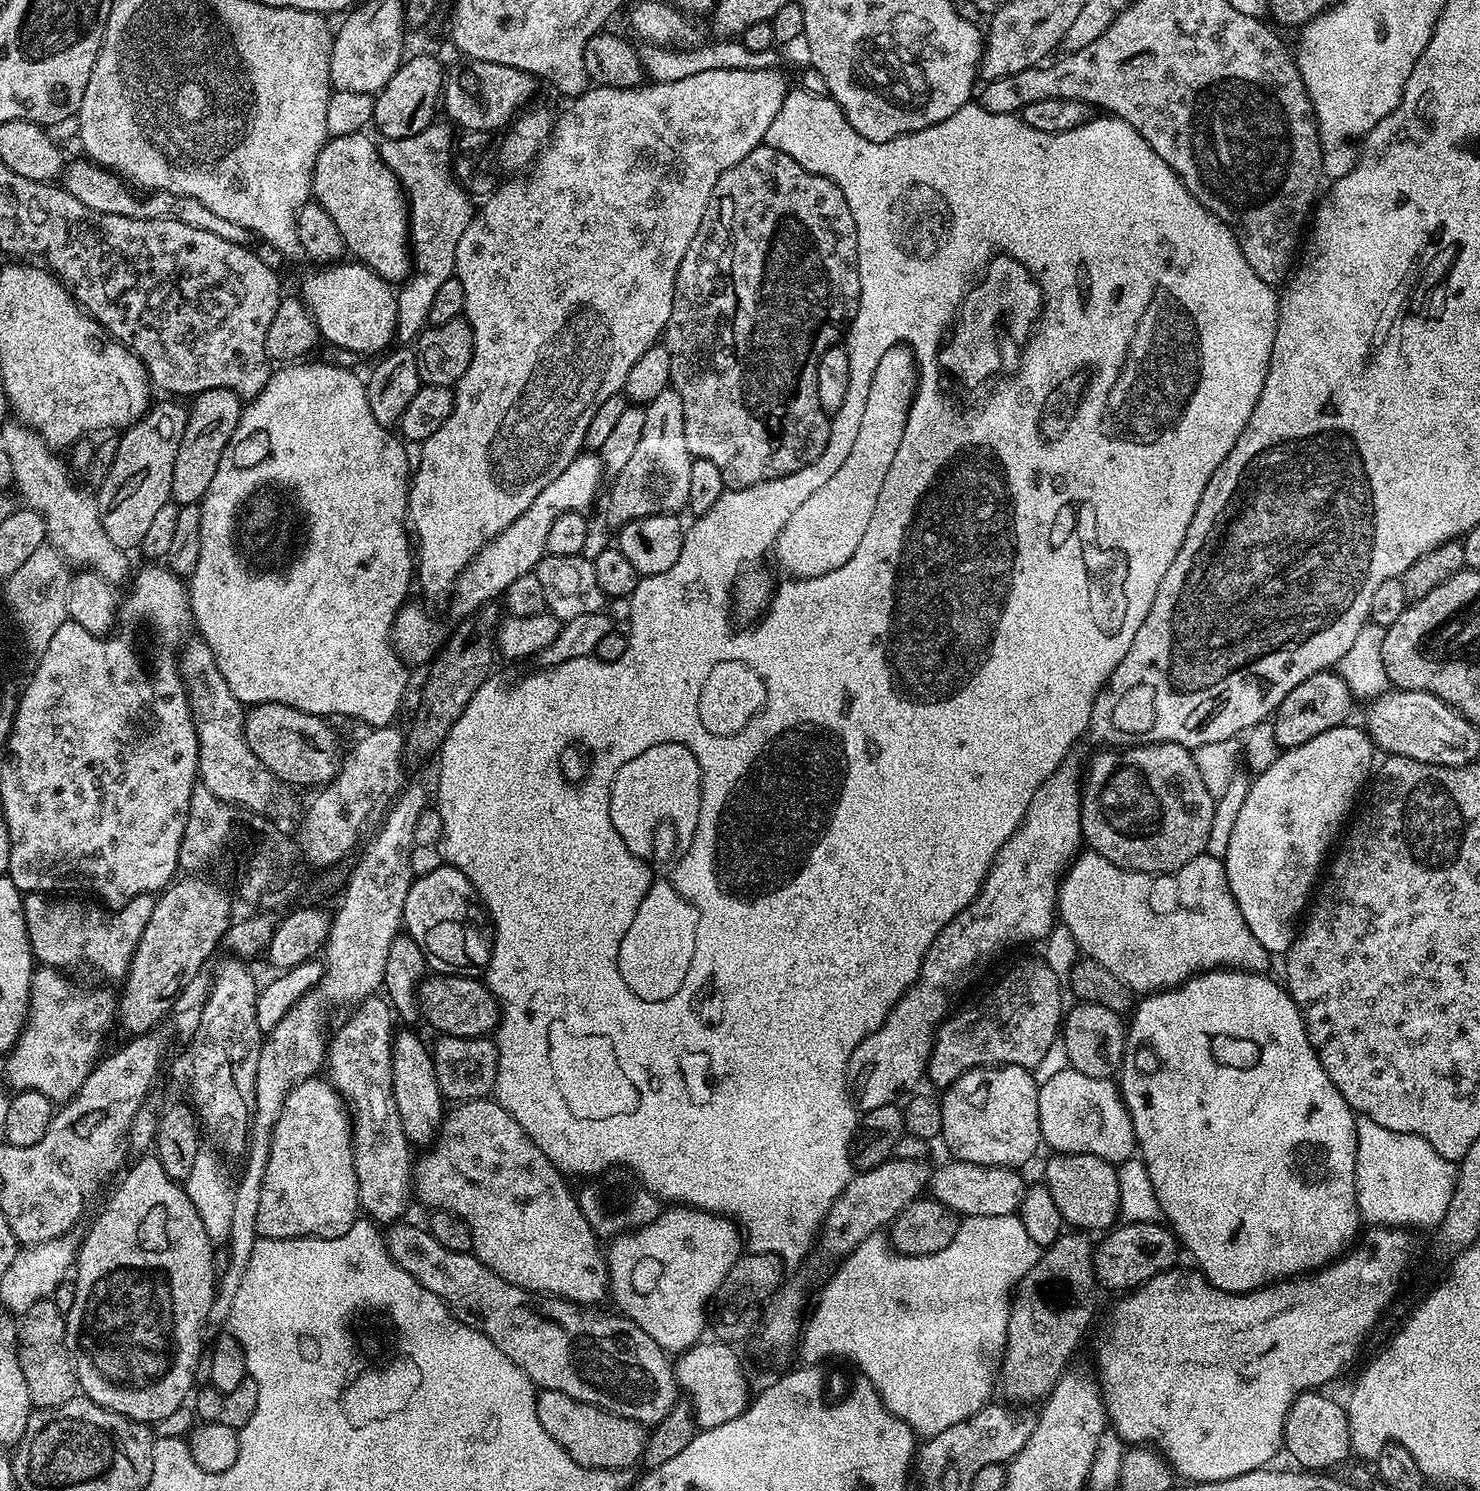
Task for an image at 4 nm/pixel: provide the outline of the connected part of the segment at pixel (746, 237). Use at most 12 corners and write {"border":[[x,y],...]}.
{"border":[[766,143],[726,170],[662,343],[686,446],[749,488],[832,429],[854,214]]}

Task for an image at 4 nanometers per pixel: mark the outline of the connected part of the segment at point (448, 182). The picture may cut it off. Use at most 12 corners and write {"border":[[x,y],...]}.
{"border":[[434,122],[379,141],[410,213],[412,273],[396,340],[428,324],[453,279],[473,197],[452,170],[454,132]]}

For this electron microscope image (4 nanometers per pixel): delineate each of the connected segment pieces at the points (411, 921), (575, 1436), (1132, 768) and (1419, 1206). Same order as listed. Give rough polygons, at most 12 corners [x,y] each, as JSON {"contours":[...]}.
{"contours":[[[462,870],[416,876],[403,927],[433,973],[492,957],[488,913]],[[558,1390],[536,1398],[542,1430],[587,1468],[628,1470],[646,1432]],[[1181,744],[1100,750],[1080,835],[1119,868],[1177,872],[1215,799]],[[1356,1121],[1361,1221],[1439,1225],[1458,1168],[1415,1134]]]}

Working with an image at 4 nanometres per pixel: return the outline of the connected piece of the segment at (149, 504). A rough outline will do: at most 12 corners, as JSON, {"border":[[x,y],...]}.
{"border":[[188,408],[123,429],[96,496],[114,546],[139,549],[172,500]]}

